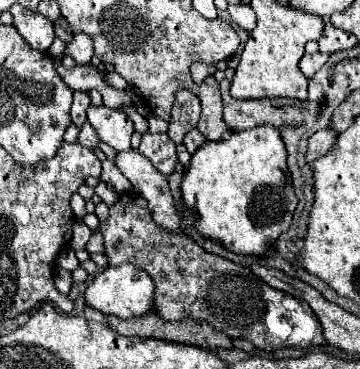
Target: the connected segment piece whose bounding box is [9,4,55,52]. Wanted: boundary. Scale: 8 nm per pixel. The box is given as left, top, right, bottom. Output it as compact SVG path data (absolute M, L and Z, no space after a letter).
M21 4L9 8L11 16L13 16L13 26L15 30L21 34L21 38L25 42L29 42L35 50L39 52L47 52L55 32L53 32L53 22L49 22L45 16L41 16L39 12L31 12L27 8L21 8Z

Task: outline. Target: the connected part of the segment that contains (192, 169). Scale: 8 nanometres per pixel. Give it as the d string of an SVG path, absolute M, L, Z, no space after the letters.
M255 126L243 132L231 132L219 142L203 142L203 146L191 156L191 162L181 178L181 200L195 210L195 228L201 236L211 238L235 254L261 256L265 246L271 246L279 234L283 234L297 208L297 196L287 182L285 146L275 126Z

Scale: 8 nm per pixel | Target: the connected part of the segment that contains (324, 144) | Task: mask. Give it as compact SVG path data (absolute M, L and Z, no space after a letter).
M329 128L315 132L315 134L309 138L307 152L305 152L305 160L307 160L307 162L313 162L313 160L317 160L319 156L327 154L335 140L337 140L337 134L333 134L333 130L329 132Z

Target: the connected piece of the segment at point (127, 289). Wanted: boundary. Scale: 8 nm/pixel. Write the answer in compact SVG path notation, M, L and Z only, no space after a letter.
M131 264L107 266L87 286L85 304L103 312L103 314L111 314L111 316L117 316L117 318L143 316L151 310L151 304L153 304L153 280L149 278L147 272L137 270Z

